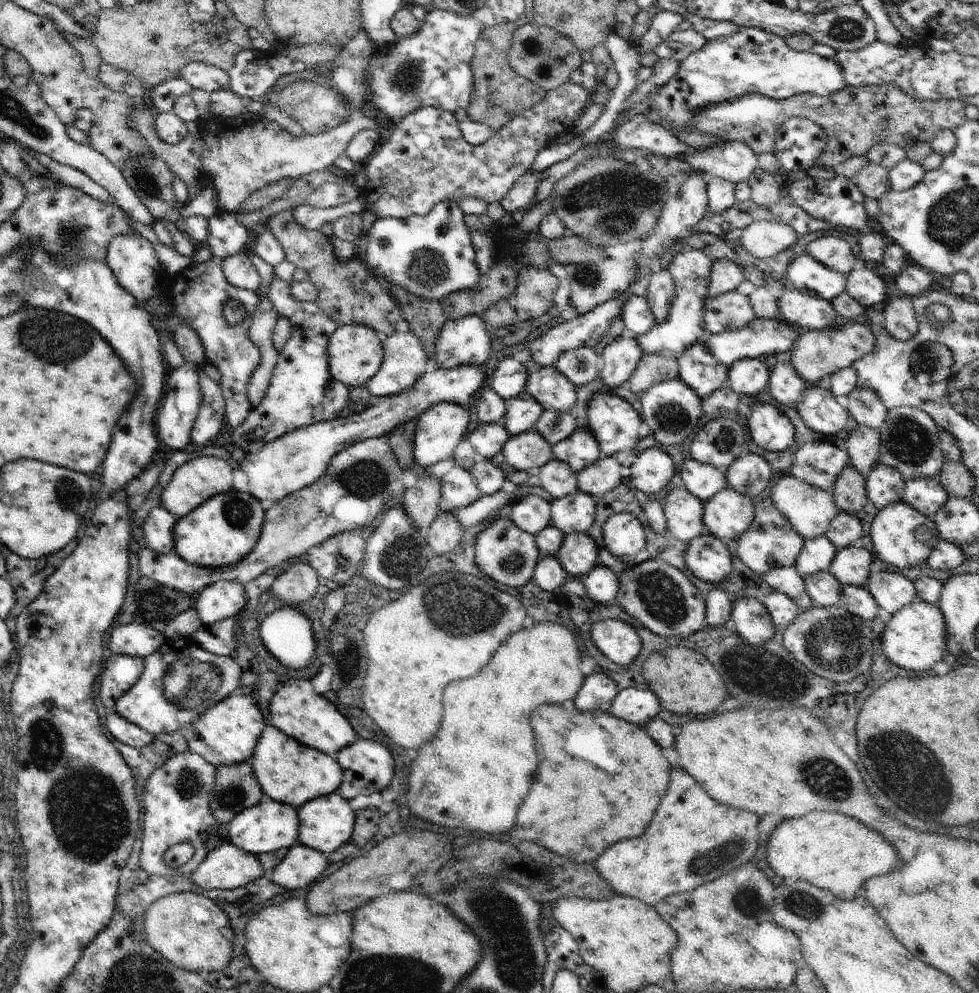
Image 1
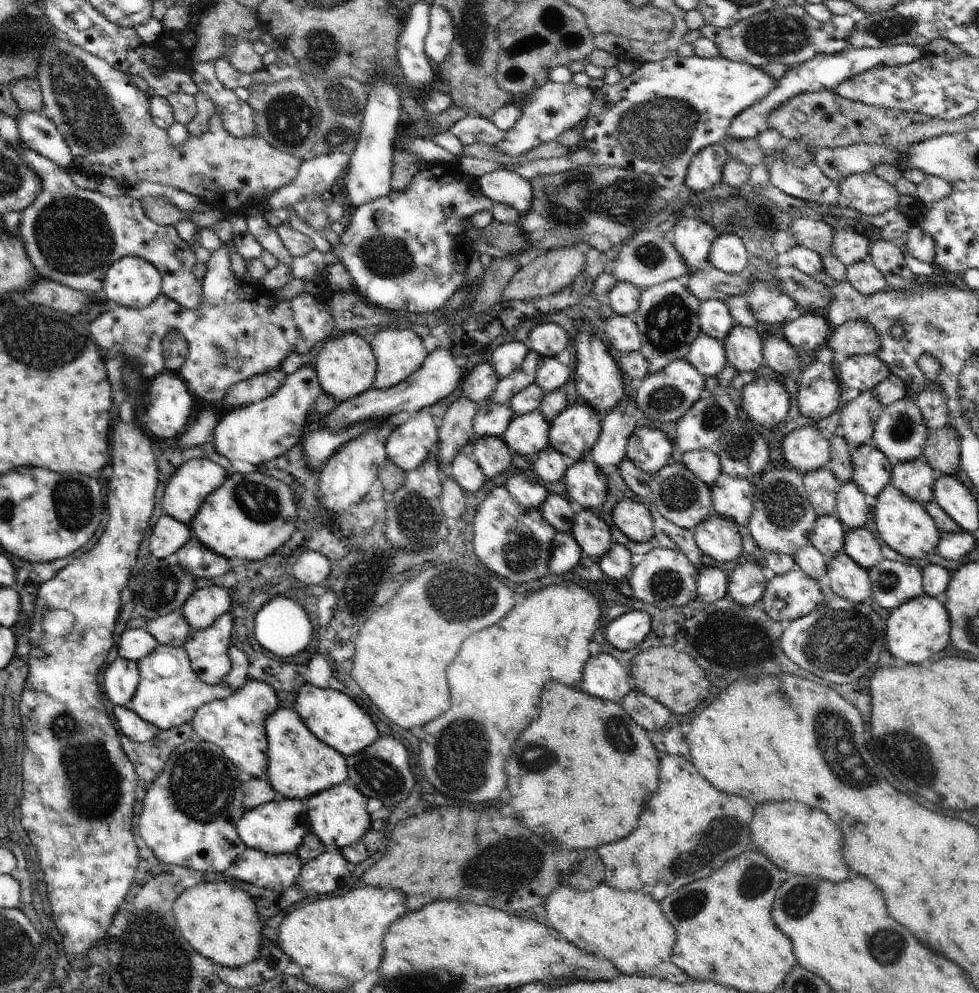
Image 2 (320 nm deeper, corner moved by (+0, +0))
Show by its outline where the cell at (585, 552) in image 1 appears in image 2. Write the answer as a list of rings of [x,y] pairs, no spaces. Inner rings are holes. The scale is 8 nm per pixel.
[[[595,509],[577,510],[571,533],[584,556],[600,558],[613,543],[610,528]]]

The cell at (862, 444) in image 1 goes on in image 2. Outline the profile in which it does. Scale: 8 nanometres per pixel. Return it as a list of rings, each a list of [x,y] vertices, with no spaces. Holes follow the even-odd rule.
[[[870,389],[859,392],[841,410],[841,423],[838,432],[852,448],[873,438],[876,421],[884,408],[875,392]]]

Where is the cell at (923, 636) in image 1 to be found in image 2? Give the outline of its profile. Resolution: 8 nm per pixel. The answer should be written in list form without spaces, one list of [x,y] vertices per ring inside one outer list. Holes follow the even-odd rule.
[[[920,595],[895,608],[886,621],[886,648],[906,664],[927,664],[951,642],[951,620],[941,597]]]

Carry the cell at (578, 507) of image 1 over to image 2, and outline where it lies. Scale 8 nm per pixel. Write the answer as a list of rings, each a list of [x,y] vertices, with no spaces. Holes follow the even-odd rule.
[[[585,456],[577,460],[563,476],[567,486],[567,499],[580,509],[597,509],[604,504],[608,494],[609,476],[606,470]]]

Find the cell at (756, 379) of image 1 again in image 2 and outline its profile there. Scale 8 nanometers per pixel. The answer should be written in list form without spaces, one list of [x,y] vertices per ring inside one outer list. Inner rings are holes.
[[[735,324],[724,340],[728,364],[738,371],[754,372],[765,365],[764,340],[756,327]]]

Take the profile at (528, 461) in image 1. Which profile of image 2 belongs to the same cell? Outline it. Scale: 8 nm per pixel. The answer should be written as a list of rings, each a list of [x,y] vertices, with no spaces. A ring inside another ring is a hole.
[[[538,409],[513,418],[501,436],[516,453],[534,458],[543,448],[549,446],[551,422]]]

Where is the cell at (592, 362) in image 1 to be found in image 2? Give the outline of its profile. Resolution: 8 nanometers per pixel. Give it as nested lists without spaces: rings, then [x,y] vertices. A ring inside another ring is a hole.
[[[540,323],[533,326],[528,336],[532,351],[539,355],[556,357],[570,344],[570,338],[562,327],[556,323]]]

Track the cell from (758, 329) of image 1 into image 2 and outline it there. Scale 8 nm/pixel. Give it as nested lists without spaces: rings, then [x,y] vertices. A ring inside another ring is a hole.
[[[808,311],[803,315],[794,314],[784,325],[782,336],[785,336],[794,348],[806,350],[809,353],[825,345],[829,338],[828,332],[832,328],[826,316],[815,311]]]

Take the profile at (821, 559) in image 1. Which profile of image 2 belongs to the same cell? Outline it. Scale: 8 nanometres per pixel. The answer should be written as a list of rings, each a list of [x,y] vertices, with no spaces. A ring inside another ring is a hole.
[[[835,514],[818,517],[812,535],[812,545],[829,561],[838,551],[843,550],[847,531],[845,524],[841,523]]]

